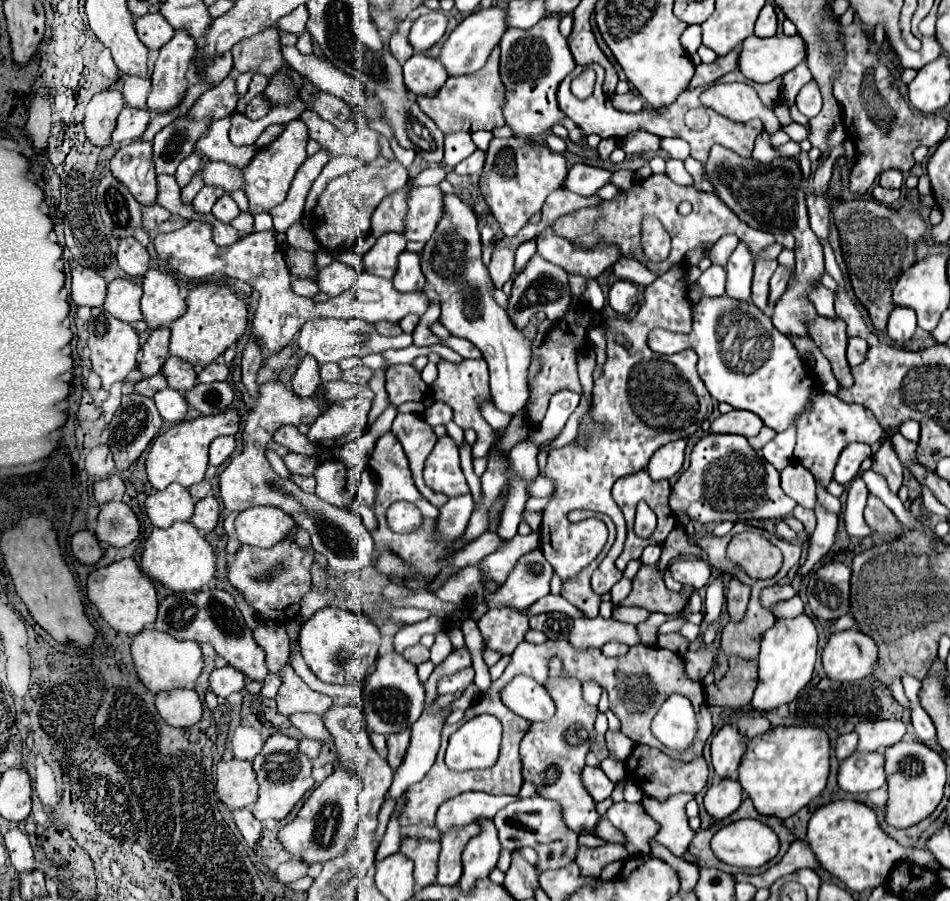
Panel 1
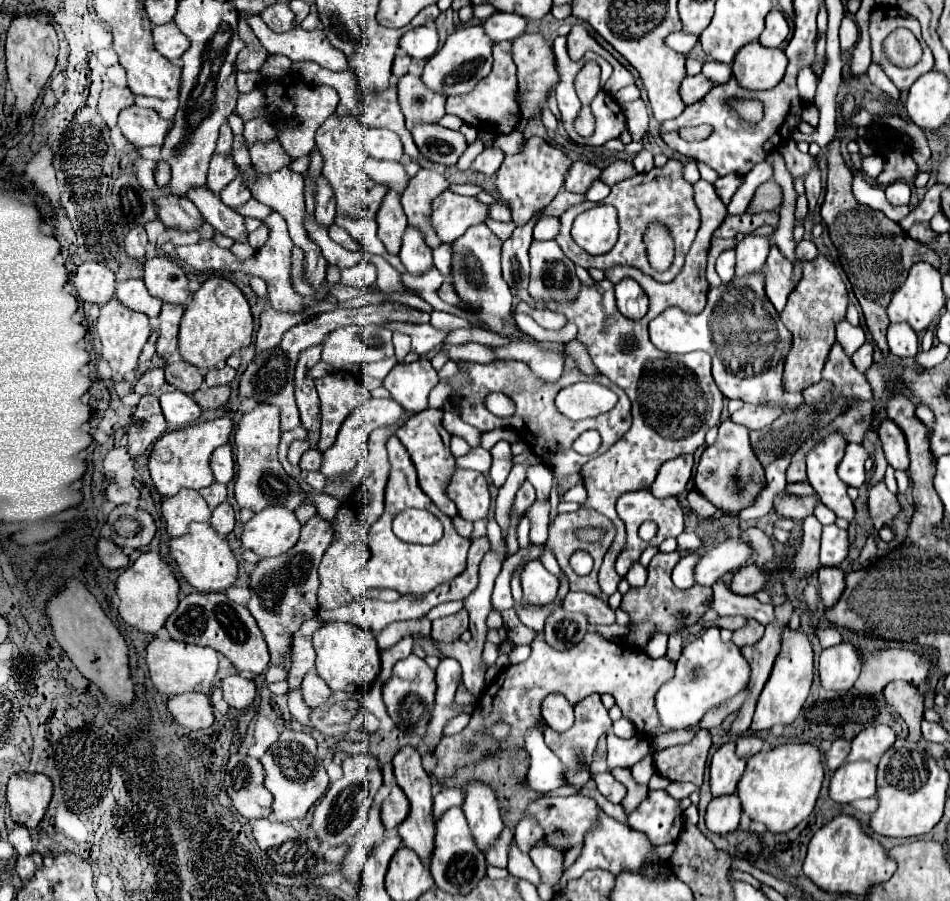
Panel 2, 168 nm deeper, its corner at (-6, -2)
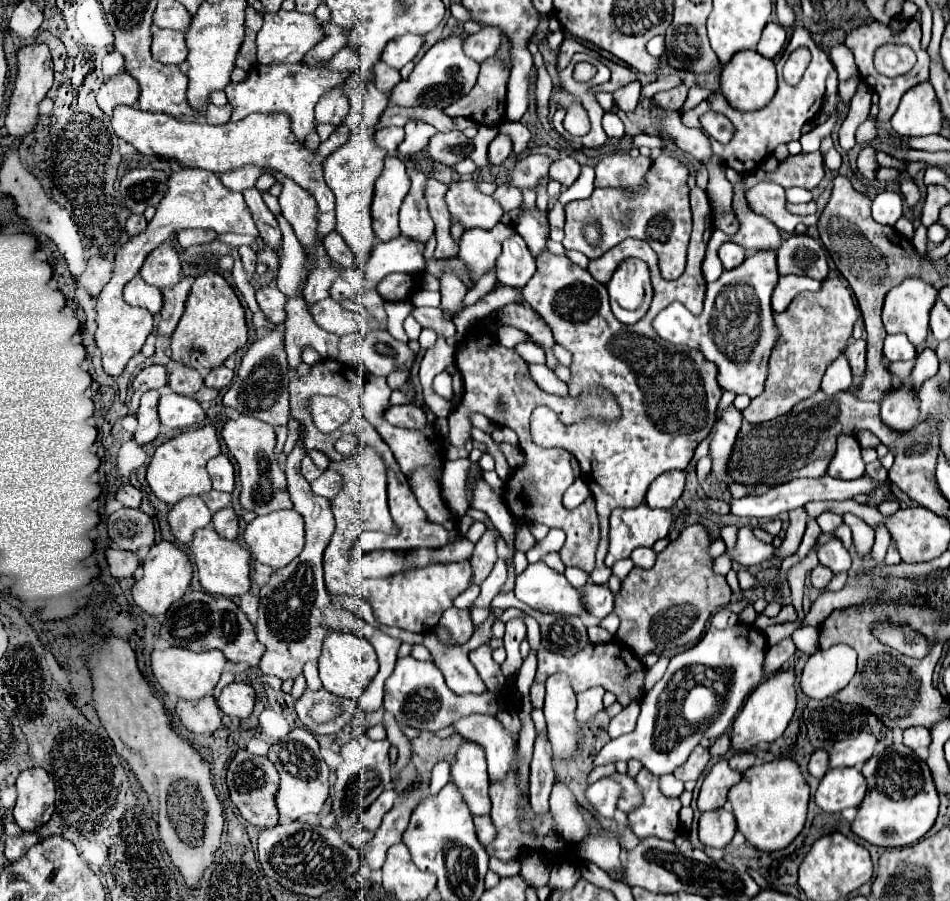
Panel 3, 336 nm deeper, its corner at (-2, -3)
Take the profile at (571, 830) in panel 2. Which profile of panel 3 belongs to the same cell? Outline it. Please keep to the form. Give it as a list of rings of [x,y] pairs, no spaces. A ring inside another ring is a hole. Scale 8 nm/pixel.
[[[601,777],[587,789],[587,799],[591,801],[595,813],[603,817],[613,817],[619,797],[621,797],[621,785],[617,785],[611,777]]]

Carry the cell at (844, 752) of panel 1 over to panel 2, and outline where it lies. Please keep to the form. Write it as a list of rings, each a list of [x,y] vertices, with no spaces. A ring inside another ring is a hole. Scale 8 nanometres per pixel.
[[[837,738],[837,740],[833,742],[833,746],[825,752],[827,768],[835,772],[835,770],[847,760],[847,754],[849,754],[849,740],[845,740],[845,738]]]

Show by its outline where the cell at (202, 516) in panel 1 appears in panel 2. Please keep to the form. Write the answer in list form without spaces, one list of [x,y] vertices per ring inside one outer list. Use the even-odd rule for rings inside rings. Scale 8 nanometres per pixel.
[[[221,502],[221,504],[213,510],[211,526],[213,526],[221,536],[227,536],[227,534],[233,530],[233,526],[235,526],[235,514],[233,514],[233,508],[231,508],[227,502]]]

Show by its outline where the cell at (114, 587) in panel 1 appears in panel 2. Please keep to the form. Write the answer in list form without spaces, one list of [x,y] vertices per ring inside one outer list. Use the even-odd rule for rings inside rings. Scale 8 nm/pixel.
[[[143,552],[133,564],[129,564],[119,574],[115,582],[115,594],[121,600],[119,616],[133,628],[147,634],[155,634],[159,628],[163,628],[165,620],[175,612],[179,604],[177,592],[179,592],[179,582],[175,574],[157,552]]]

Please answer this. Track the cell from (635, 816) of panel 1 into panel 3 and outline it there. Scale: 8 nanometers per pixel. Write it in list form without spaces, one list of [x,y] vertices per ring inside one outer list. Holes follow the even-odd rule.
[[[645,767],[639,771],[635,781],[643,789],[643,805],[627,815],[629,827],[639,839],[653,835],[657,839],[673,841],[679,835],[679,827],[681,827],[679,799],[665,797],[659,789],[659,777],[655,777]]]

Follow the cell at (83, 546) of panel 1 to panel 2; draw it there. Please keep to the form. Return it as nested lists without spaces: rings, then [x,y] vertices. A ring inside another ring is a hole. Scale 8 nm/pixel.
[[[101,538],[95,546],[95,554],[99,558],[99,562],[105,566],[105,568],[111,568],[111,570],[117,570],[117,568],[125,568],[129,564],[129,558],[123,554],[123,550],[119,546],[115,546],[111,540],[105,540]]]

